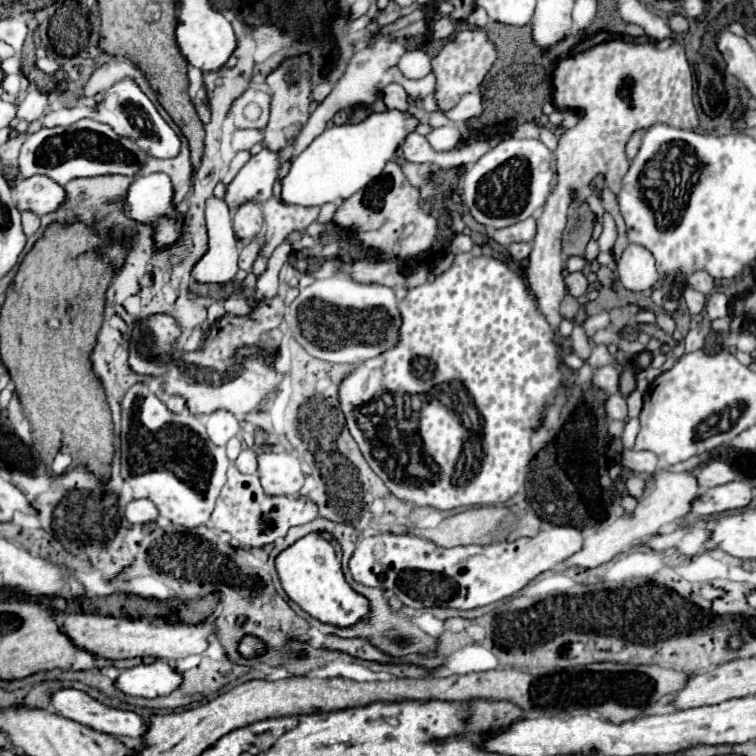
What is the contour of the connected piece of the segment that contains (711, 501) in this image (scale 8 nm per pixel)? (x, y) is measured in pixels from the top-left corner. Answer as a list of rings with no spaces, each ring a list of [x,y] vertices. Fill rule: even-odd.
[[[732,481],[726,485],[718,485],[700,493],[698,499],[694,499],[692,515],[708,517],[722,511],[740,509],[750,503],[752,495],[754,495],[754,487],[748,485],[746,481]]]

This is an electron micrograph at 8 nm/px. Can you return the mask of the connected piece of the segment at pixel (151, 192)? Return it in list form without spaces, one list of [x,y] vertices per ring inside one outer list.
[[[152,173],[148,177],[136,179],[128,189],[124,209],[134,221],[154,225],[154,231],[156,231],[154,239],[156,239],[158,247],[170,247],[182,235],[182,217],[178,215],[178,211],[172,205],[172,183],[170,183],[168,175],[164,175],[164,173]]]

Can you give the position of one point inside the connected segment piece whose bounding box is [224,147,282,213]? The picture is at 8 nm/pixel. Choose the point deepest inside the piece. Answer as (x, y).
(254, 182)

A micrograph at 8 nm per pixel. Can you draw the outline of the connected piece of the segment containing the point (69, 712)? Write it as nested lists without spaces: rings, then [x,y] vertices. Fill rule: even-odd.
[[[60,689],[52,695],[52,707],[58,709],[66,719],[116,737],[142,739],[148,731],[148,723],[140,715],[106,707],[84,691]]]

